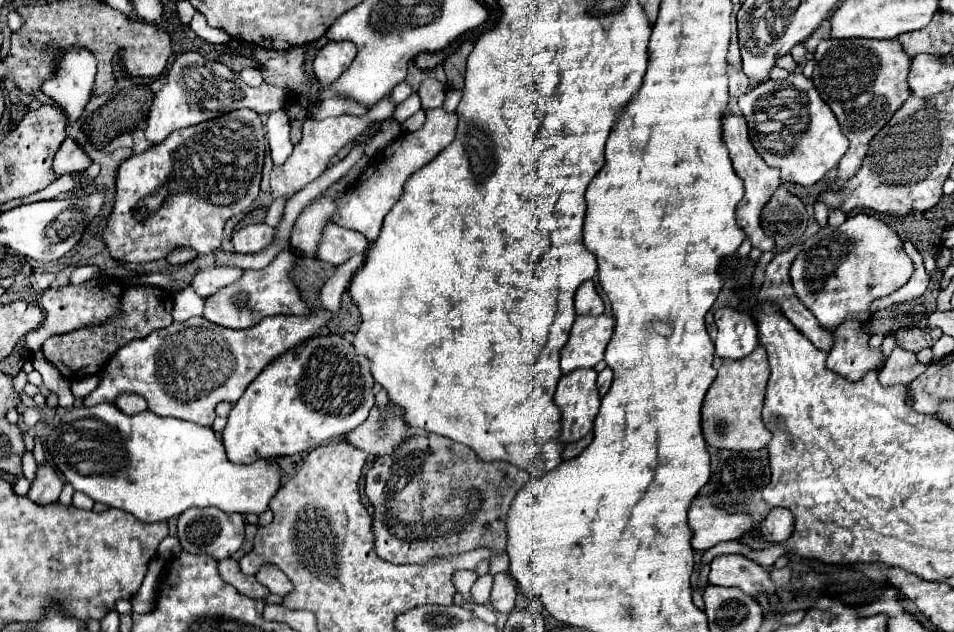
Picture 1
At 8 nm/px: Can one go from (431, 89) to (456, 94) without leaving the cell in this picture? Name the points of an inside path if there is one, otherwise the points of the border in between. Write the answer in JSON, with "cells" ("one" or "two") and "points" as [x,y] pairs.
{"cells":"two","points":[[442,108],[442,106],[444,105],[447,87]]}

